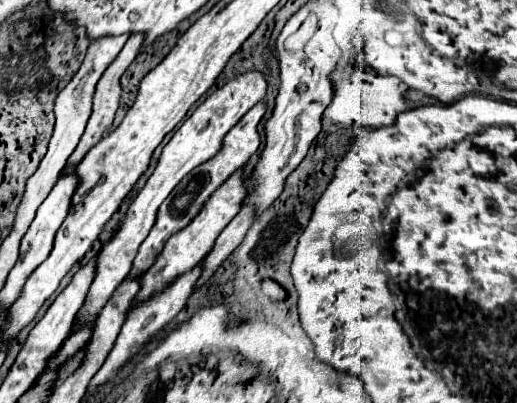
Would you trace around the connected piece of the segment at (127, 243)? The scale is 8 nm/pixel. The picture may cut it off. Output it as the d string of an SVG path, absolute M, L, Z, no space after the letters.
M257 71L245 73L235 77L233 81L225 83L221 89L217 89L213 95L209 95L191 117L187 117L183 121L183 125L173 133L171 141L163 147L163 153L159 157L159 163L153 171L153 175L147 179L145 187L139 191L139 195L133 199L133 203L129 205L121 227L113 233L113 237L103 245L103 249L97 255L97 267L95 267L95 279L91 283L91 289L87 291L85 297L85 305L81 307L79 315L75 315L75 323L73 329L79 329L79 325L95 325L95 317L101 313L103 305L111 299L111 293L119 287L119 281L123 281L123 277L129 275L135 253L139 249L139 245L145 241L147 233L151 231L153 223L155 223L155 213L159 209L159 205L163 203L163 199L167 199L167 195L173 191L173 187L189 173L193 171L197 165L209 161L211 157L215 157L219 153L219 149L223 147L223 139L225 135L241 121L241 117L255 107L259 101L263 101L265 97L265 77Z

